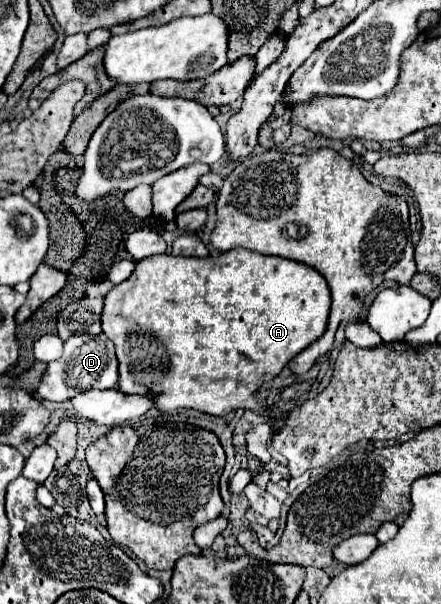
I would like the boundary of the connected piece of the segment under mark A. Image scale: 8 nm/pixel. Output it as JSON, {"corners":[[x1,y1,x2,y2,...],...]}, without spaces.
{"corners":[[233,248,227,252,221,252,217,256,207,256,207,258,183,258,183,256,173,256,173,254,163,254,163,256,151,256,143,258,137,262,133,274,111,288,111,292,105,296,103,304,103,314,101,314,101,326,103,334,113,340,117,358,119,358,119,390,125,394,143,394,143,396,153,396,155,406,161,412,171,412,177,408,195,408,213,416,225,416,231,410,237,408,255,408,253,392,267,380,273,380,283,366,295,358,305,346,311,346,317,338,323,336,327,330,327,320,329,320,329,310,331,310,331,292,323,276,319,272,303,262,295,260,285,260,279,256,263,256,259,252,251,252,247,248]]}

